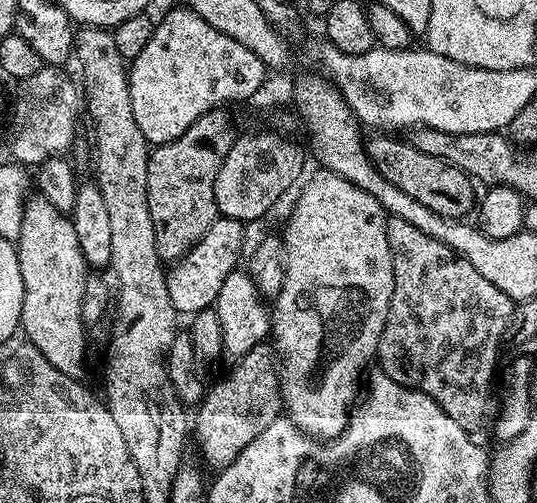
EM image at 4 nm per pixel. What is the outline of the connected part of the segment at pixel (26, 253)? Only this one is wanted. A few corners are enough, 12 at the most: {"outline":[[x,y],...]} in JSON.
{"outline":[[23,204],[26,342],[82,380],[85,264],[70,218]]}

